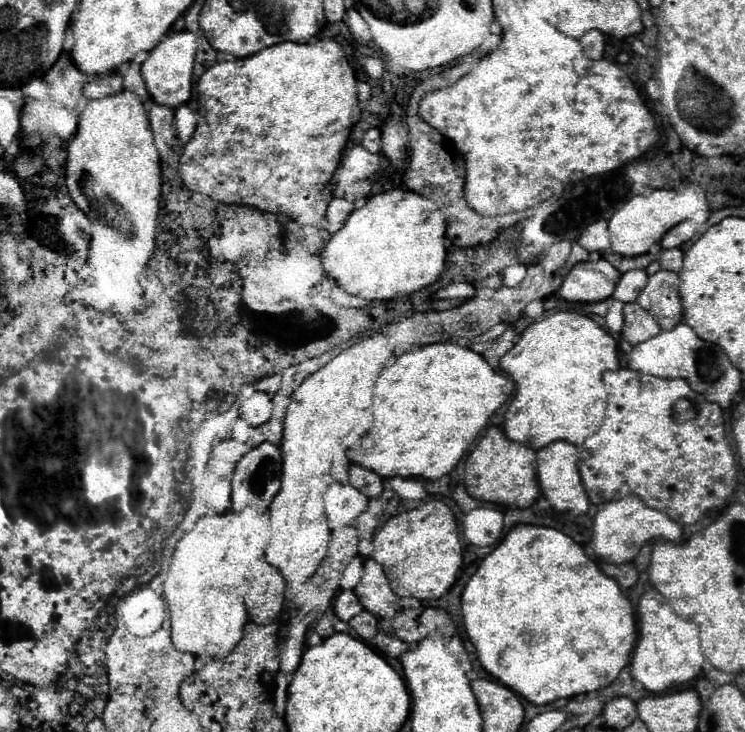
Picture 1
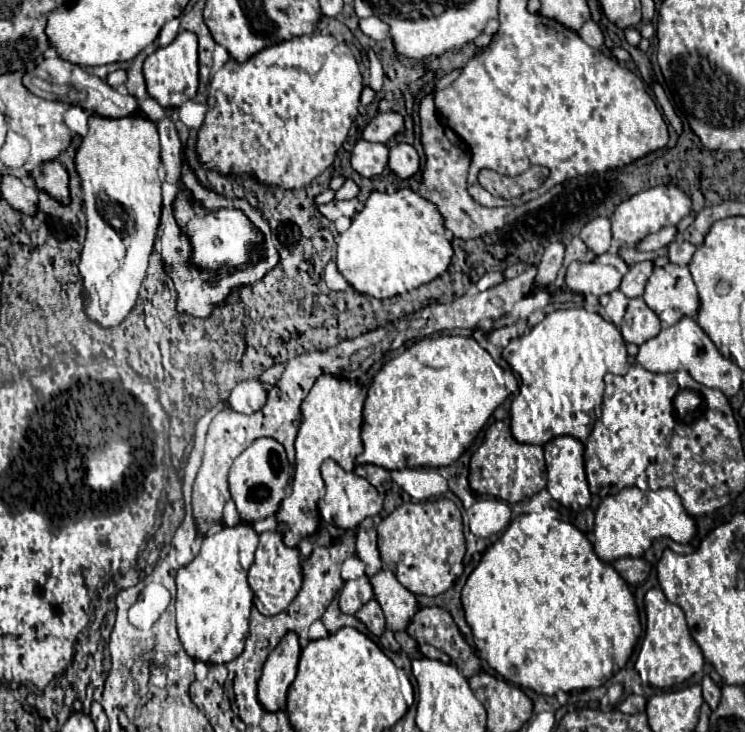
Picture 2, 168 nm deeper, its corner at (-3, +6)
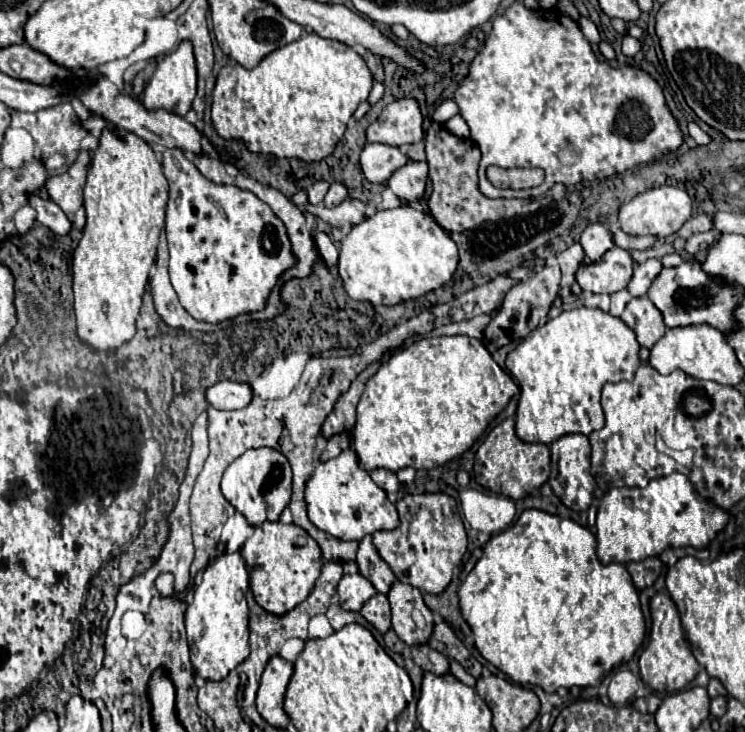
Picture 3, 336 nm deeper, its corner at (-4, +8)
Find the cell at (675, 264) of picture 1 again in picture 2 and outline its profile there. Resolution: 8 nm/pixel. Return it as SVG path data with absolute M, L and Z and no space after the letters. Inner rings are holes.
M678 237L676 241L672 241L668 245L668 257L676 265L688 265L690 259L692 259L692 255L694 255L694 251L696 251L696 245L684 241L682 237Z

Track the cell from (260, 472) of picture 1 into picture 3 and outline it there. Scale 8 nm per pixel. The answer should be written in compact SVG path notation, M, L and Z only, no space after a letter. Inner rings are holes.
M249 449L225 469L221 491L225 499L249 521L249 525L257 527L265 521L277 521L291 499L291 465L279 449Z

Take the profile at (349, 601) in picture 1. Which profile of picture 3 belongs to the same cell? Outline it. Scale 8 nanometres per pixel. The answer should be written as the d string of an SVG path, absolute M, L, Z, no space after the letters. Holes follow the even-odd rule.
M359 573L343 575L343 579L339 581L339 587L337 587L339 605L345 611L359 611L363 607L363 603L369 597L373 597L375 593L377 593L377 589Z

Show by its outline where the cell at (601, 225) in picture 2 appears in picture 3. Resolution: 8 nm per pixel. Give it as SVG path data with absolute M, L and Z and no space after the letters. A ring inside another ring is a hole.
M591 223L581 233L581 245L583 245L585 255L589 257L589 261L597 261L615 243L613 243L613 237L611 237L611 231L609 231L607 225Z

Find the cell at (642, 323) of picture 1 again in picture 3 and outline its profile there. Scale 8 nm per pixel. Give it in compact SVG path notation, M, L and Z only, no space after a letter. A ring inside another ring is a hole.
M647 297L631 299L625 311L621 313L621 321L625 321L633 329L639 345L647 349L651 349L655 341L661 339L667 329L659 309Z

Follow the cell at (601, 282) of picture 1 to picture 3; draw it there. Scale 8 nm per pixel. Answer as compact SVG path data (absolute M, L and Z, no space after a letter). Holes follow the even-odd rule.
M613 247L599 261L583 263L575 279L583 291L589 293L615 293L625 289L633 275L633 259L629 251Z

